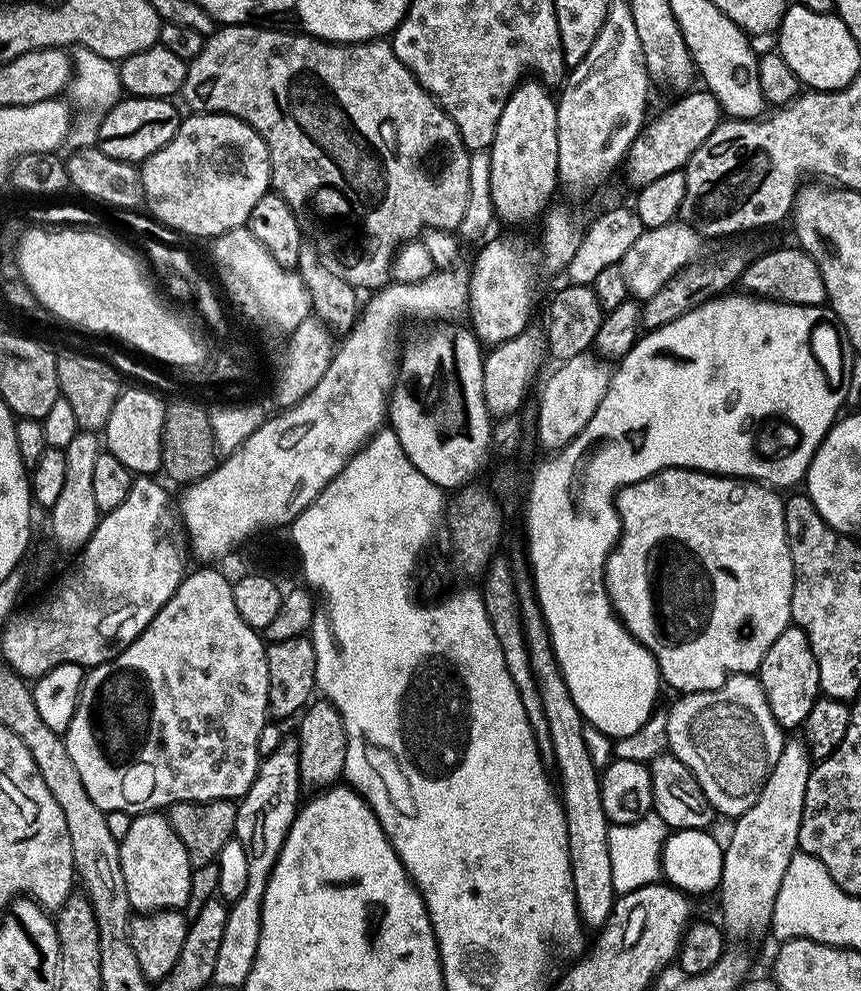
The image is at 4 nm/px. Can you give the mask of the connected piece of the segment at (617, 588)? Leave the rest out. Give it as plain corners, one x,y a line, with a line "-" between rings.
664,468
650,478
633,484
625,484
616,494
616,512
620,515
620,536
604,564
604,585
612,608
624,624
624,629
638,643
650,650
656,659
663,683
677,688
677,693
709,692
718,690
730,676
737,672
755,673
760,667
766,650
774,646
774,638
790,626
792,619
792,587
794,566
790,558
790,546
786,538
784,500
779,491
754,480
735,476
716,476
712,472
699,472
693,468

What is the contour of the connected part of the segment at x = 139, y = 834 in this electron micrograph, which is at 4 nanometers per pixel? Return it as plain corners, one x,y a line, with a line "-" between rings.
159,811
133,815
126,838
119,842
128,903
137,913
180,910
187,905
193,866
186,854
186,846
182,846
178,834
174,834
167,815

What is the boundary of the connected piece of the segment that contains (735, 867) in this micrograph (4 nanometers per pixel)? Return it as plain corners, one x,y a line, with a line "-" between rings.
789,737
755,804
733,821
734,828
724,847
718,889
720,922
729,937
746,938
767,931
772,923
774,902
786,867
799,849
798,831
801,830
806,786
812,769
807,744
799,737

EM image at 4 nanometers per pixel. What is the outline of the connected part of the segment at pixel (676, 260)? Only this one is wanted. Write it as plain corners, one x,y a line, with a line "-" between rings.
673,222
657,228
646,228
643,234
626,250
619,262
620,273
628,287
629,297
643,302
654,298
662,286
666,286
689,264
699,261
702,237
688,222

